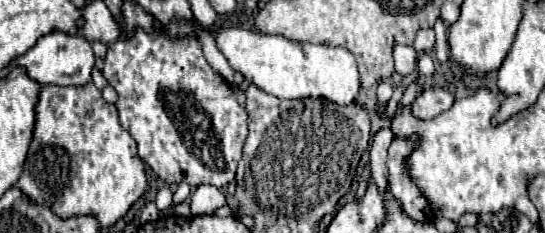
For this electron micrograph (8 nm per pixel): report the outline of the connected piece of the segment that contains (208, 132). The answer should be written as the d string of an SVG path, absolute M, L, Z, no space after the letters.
M136 30L136 34L124 42L114 42L108 46L108 54L104 58L104 70L102 70L104 78L108 80L108 84L118 92L118 102L116 102L116 108L120 112L120 124L126 132L130 132L130 136L136 140L138 144L138 156L166 182L166 184L180 184L180 182L186 182L190 186L202 186L202 184L212 184L216 188L224 188L228 186L234 176L236 176L236 166L238 166L238 160L242 156L242 146L246 142L246 136L248 136L248 116L246 116L246 110L238 104L236 100L236 94L232 90L232 86L212 70L212 66L206 62L204 54L202 54L202 44L196 40L196 38L180 38L180 40L172 40L172 38L166 38L162 34L150 34L150 32L144 32L144 30Z

